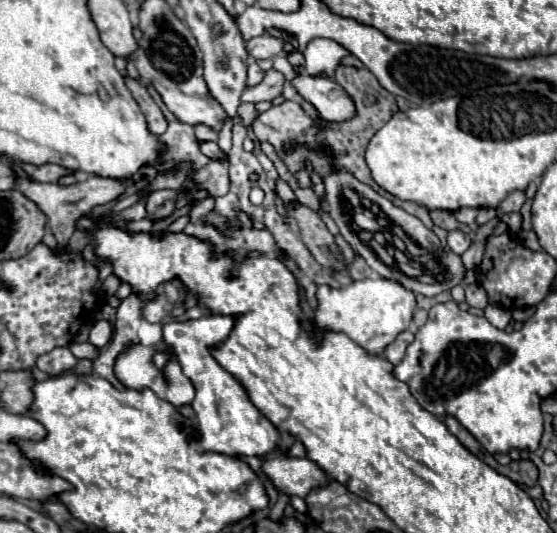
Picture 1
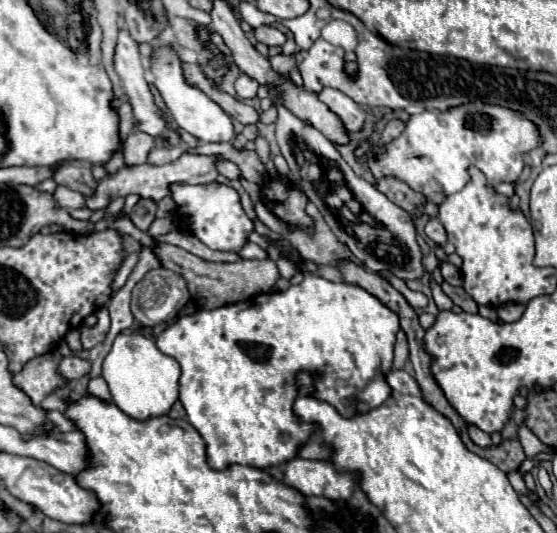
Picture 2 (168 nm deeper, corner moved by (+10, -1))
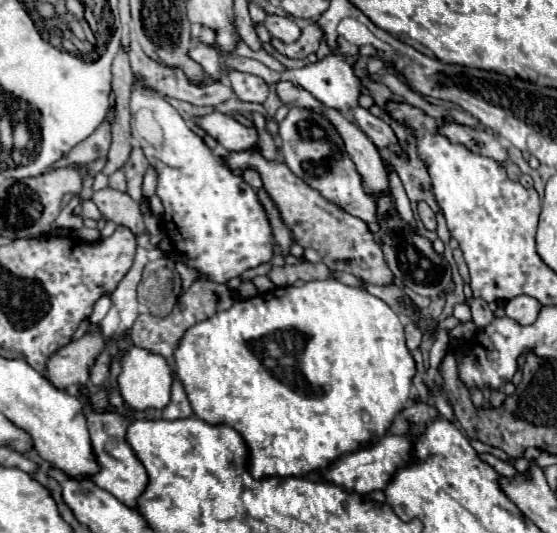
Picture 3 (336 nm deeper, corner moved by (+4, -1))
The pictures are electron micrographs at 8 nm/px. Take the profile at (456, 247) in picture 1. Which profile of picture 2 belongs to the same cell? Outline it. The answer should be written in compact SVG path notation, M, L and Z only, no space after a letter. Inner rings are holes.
M430 218L428 224L424 226L424 232L428 238L432 238L436 244L446 244L446 234L444 234L444 226L440 224L438 218Z

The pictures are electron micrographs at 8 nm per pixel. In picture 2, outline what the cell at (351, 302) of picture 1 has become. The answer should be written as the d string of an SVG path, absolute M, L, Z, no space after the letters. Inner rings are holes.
M296 250L291 252L291 259L303 271L304 280L300 284L292 284L286 292L266 292L266 294L258 294L252 296L244 302L236 302L236 304L228 304L222 308L214 308L214 310L198 310L190 316L180 316L174 324L170 324L168 328L164 328L160 332L160 336L156 336L156 346L160 348L160 352L172 356L180 368L182 368L182 376L180 376L180 400L186 408L186 416L188 422L202 434L202 438L206 440L208 446L208 464L214 470L226 470L234 464L238 466L254 466L254 468L270 468L270 466L280 466L292 458L298 456L298 450L308 442L308 438L318 432L316 424L310 422L300 422L298 416L294 414L292 406L294 400L298 398L298 382L296 382L296 374L298 372L312 372L314 374L314 398L328 402L330 406L334 406L344 418L352 418L354 414L362 414L366 410L374 410L378 408L392 392L392 388L386 382L386 372L390 372L392 368L392 360L394 360L394 342L396 342L396 334L400 330L400 322L398 316L388 310L378 298L374 298L372 294L368 294L366 290L362 290L360 286L354 284L334 284L330 280L324 280L320 276L308 274L300 255Z

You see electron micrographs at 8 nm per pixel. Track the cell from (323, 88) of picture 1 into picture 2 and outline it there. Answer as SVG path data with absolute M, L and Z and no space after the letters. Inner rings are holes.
M324 88L318 94L318 98L332 112L336 112L342 118L342 122L344 122L344 126L346 126L348 132L360 132L364 128L364 124L366 124L366 112L352 98L348 98L346 94L342 94L340 90Z

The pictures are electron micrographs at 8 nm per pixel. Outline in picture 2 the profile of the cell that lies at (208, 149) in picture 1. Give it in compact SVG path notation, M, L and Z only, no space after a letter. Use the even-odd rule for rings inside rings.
M220 160L220 162L218 162L218 170L220 170L220 174L226 176L228 180L240 180L240 178L242 178L238 166L236 166L234 162L230 162L230 160Z

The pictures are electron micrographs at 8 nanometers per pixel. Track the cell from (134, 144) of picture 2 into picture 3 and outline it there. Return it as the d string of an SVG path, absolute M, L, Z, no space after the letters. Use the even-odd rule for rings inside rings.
M134 146L130 152L130 162L126 162L126 166L124 166L126 180L128 180L126 194L130 194L130 198L134 198L134 200L142 198L142 178L144 178L144 172L148 166L150 166L148 158L142 154L142 150L138 150L138 146Z

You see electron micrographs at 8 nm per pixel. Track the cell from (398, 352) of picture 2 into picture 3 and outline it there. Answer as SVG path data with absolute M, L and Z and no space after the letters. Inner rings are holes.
M410 322L406 326L406 346L408 346L408 350L410 352L416 350L420 346L420 342L422 342L422 330L414 322Z

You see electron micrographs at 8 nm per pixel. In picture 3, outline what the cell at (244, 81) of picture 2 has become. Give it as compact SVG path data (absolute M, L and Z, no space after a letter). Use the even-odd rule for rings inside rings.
M230 70L228 82L230 82L234 94L244 102L264 102L270 92L268 84L262 78L252 76L252 74L244 74L244 72Z

